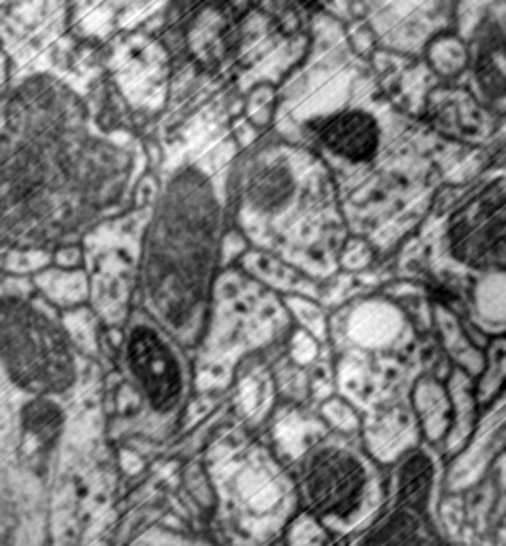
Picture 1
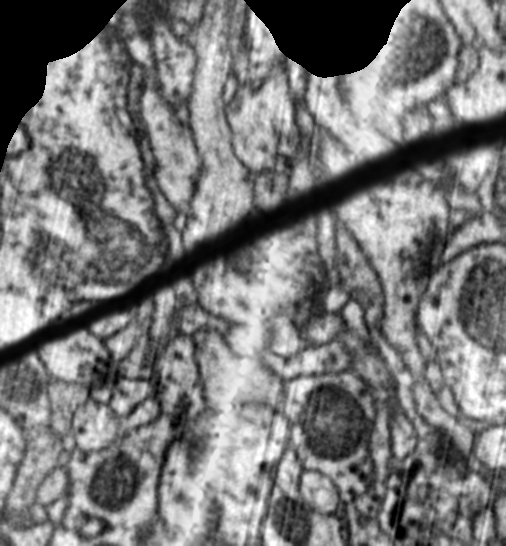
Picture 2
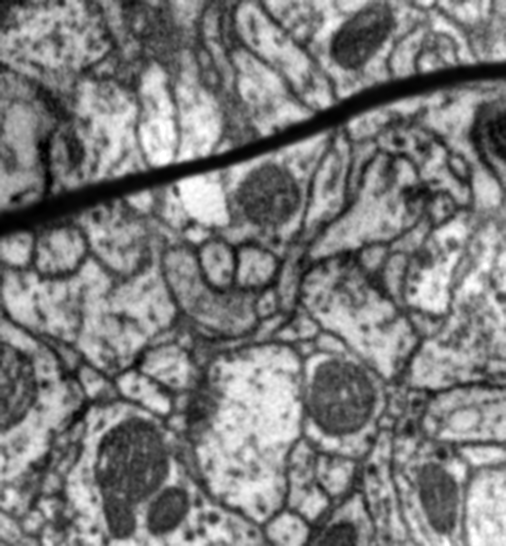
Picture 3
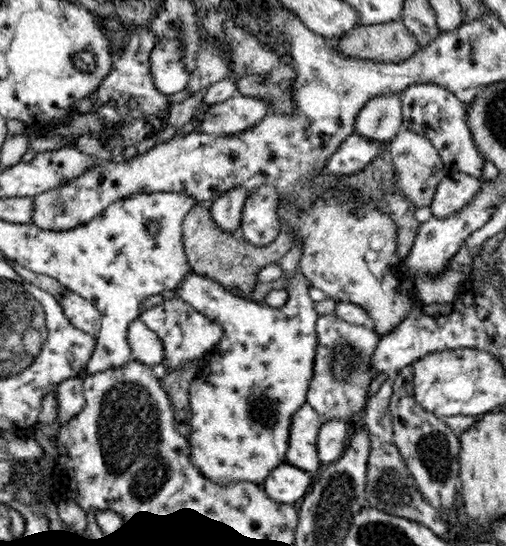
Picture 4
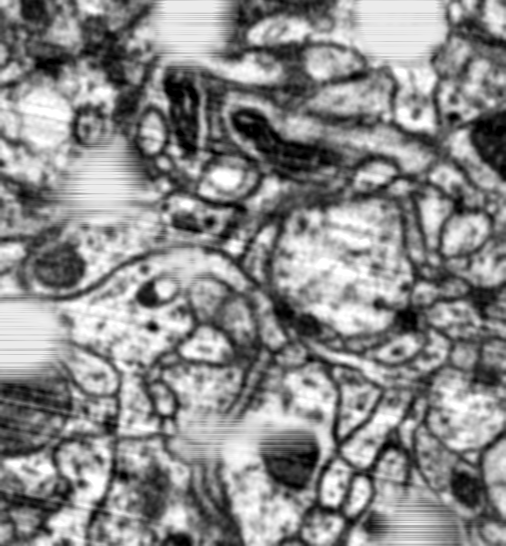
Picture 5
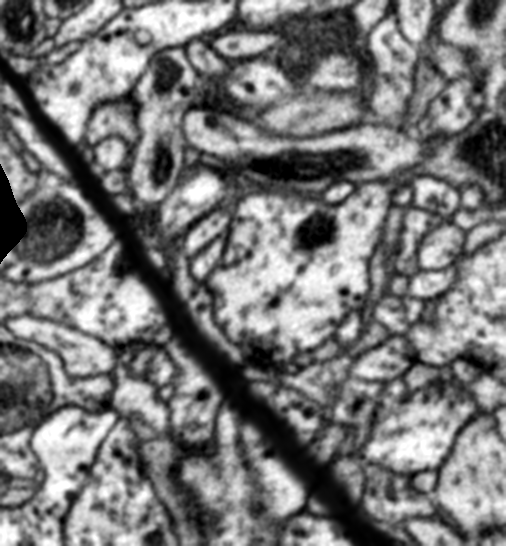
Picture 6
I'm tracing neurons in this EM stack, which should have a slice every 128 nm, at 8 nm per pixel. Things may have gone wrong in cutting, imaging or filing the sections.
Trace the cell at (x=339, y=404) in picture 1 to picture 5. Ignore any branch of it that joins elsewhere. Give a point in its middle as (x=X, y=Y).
(x=359, y=493)

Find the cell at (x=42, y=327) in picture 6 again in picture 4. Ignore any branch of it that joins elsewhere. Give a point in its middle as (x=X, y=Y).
(x=81, y=315)

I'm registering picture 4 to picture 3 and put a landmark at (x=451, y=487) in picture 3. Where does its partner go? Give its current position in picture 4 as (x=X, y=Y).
(x=448, y=456)

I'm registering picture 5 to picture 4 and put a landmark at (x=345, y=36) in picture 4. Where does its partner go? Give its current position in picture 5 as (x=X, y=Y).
(x=338, y=81)

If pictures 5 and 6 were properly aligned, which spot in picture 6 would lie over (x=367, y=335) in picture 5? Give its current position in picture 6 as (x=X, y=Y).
(x=322, y=355)

